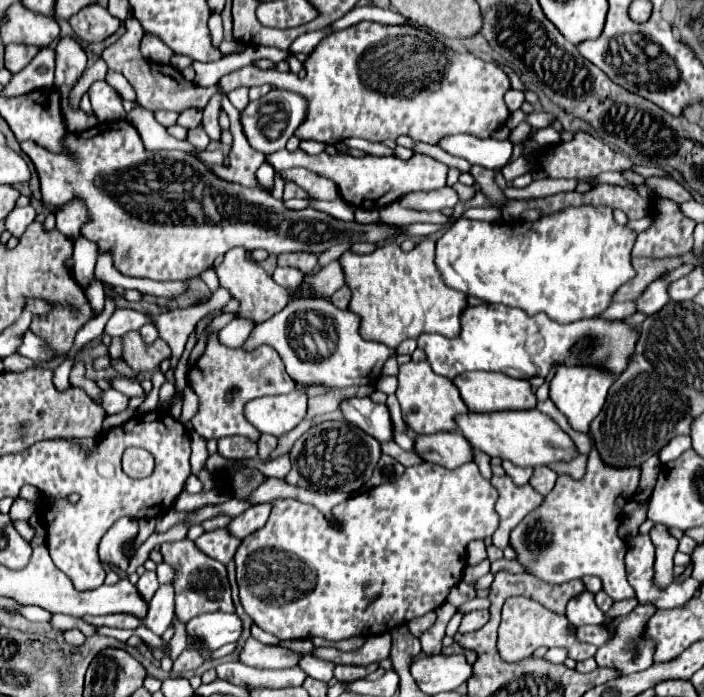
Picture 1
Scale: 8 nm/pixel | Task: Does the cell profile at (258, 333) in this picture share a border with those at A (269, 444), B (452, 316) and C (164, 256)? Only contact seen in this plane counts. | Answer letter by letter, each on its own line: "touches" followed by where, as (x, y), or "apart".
A: apart
B: touches (364, 337)
C: apart

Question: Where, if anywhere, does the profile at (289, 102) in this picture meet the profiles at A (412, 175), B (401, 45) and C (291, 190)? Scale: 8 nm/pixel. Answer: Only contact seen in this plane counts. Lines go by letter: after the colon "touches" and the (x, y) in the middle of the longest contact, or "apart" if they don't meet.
A: touches (274, 151)
B: touches (301, 95)
C: apart

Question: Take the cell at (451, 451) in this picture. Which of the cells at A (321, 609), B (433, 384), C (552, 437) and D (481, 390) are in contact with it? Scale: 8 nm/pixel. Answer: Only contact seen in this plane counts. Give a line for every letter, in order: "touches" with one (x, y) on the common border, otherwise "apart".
A: touches (446, 467)
B: touches (435, 433)
C: touches (465, 439)
D: apart

